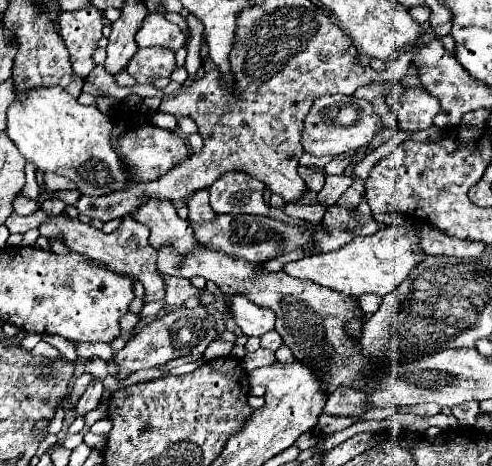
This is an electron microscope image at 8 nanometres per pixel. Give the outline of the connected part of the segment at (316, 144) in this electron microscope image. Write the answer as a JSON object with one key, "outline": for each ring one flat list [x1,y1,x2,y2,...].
{"outline":[[321,96,313,102,309,114,303,120,301,144,303,150,313,156,339,156,349,150,367,148,373,136,383,128,381,116,373,112,373,104,355,96]]}

